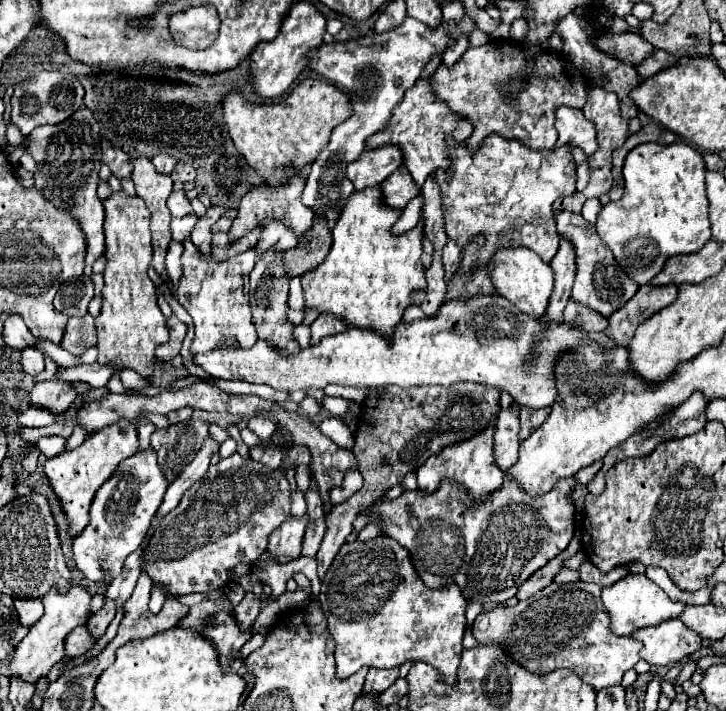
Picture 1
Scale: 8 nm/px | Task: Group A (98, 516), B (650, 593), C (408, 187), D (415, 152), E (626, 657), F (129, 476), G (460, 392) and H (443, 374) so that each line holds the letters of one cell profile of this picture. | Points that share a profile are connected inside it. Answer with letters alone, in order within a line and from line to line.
A F
B
C
D
E
G
H

